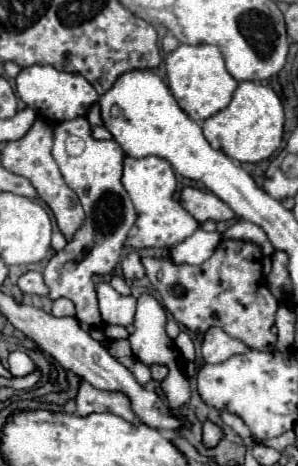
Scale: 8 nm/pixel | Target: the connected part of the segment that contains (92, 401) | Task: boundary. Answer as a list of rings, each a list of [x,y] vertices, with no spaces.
[[[87,380],[79,382],[79,392],[75,398],[77,404],[77,414],[87,416],[93,412],[111,412],[121,416],[127,422],[135,422],[137,416],[131,408],[129,398],[123,392],[105,392],[93,388]]]

